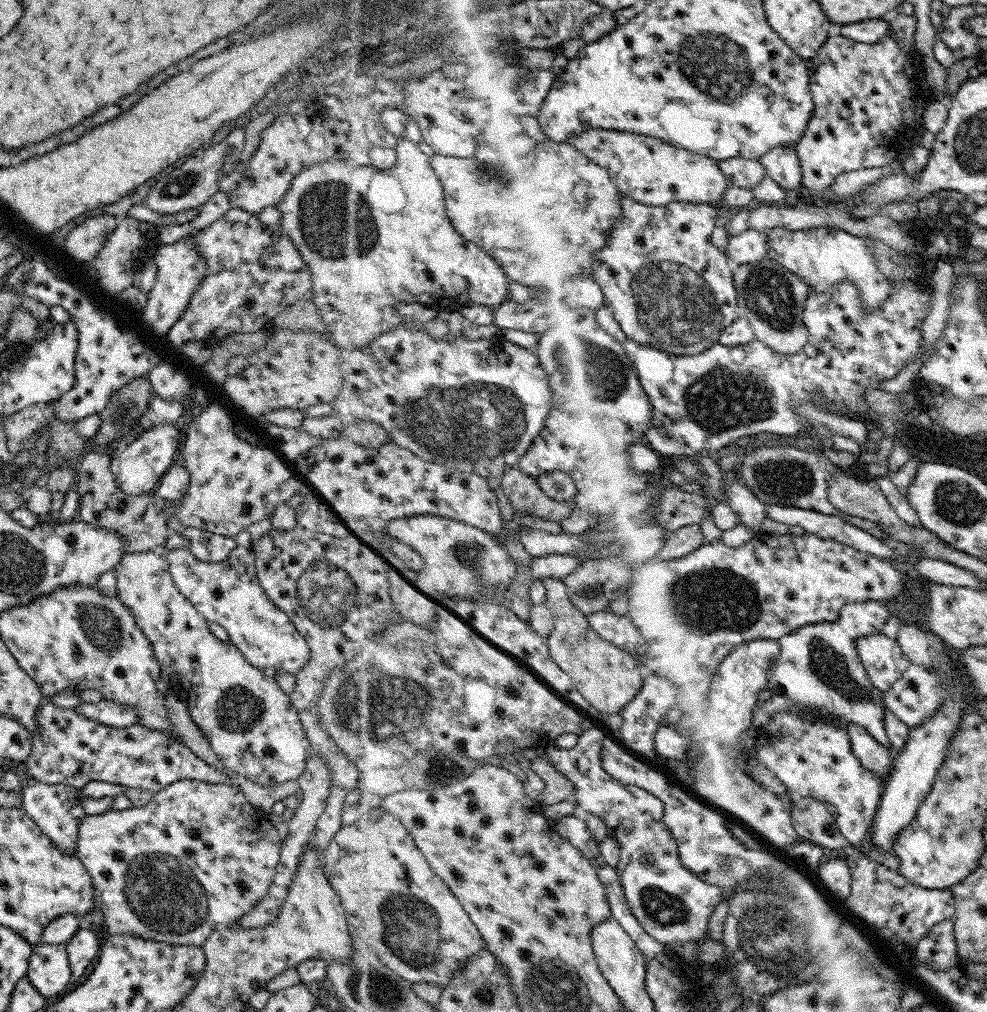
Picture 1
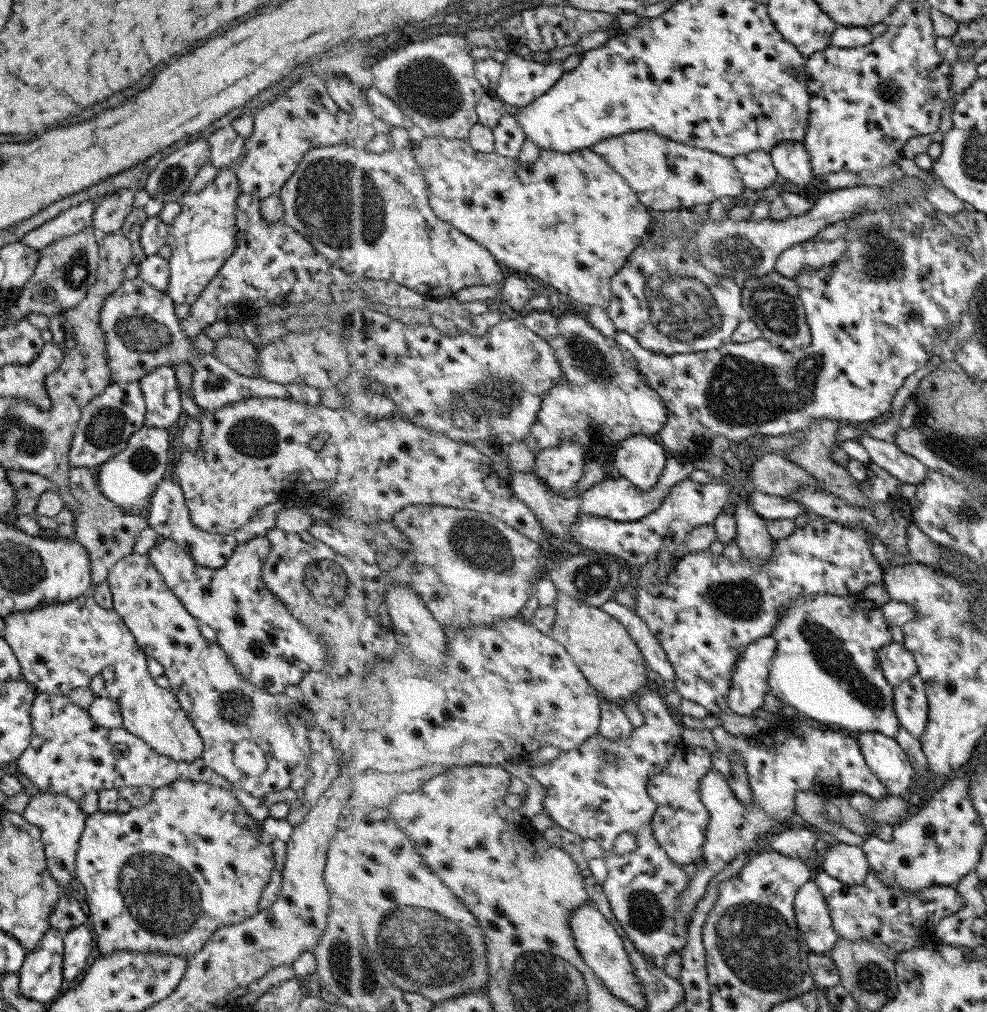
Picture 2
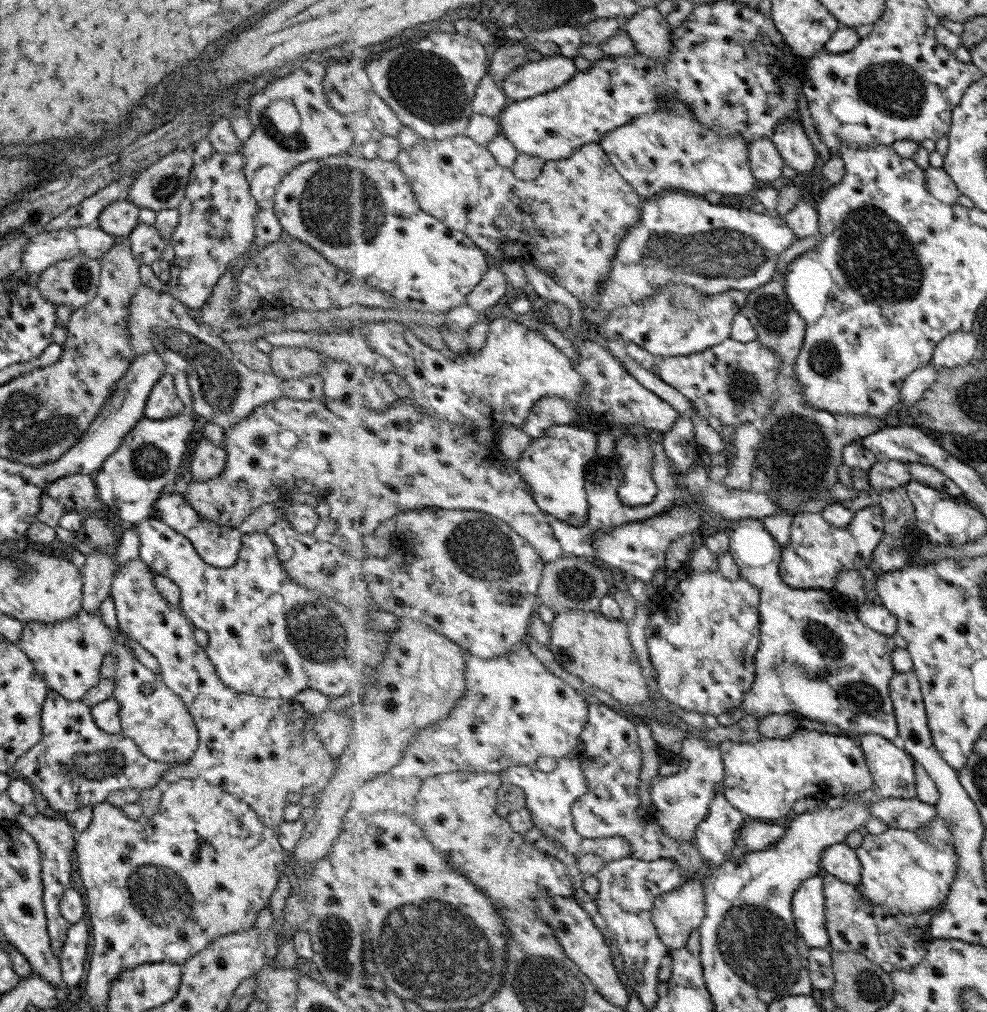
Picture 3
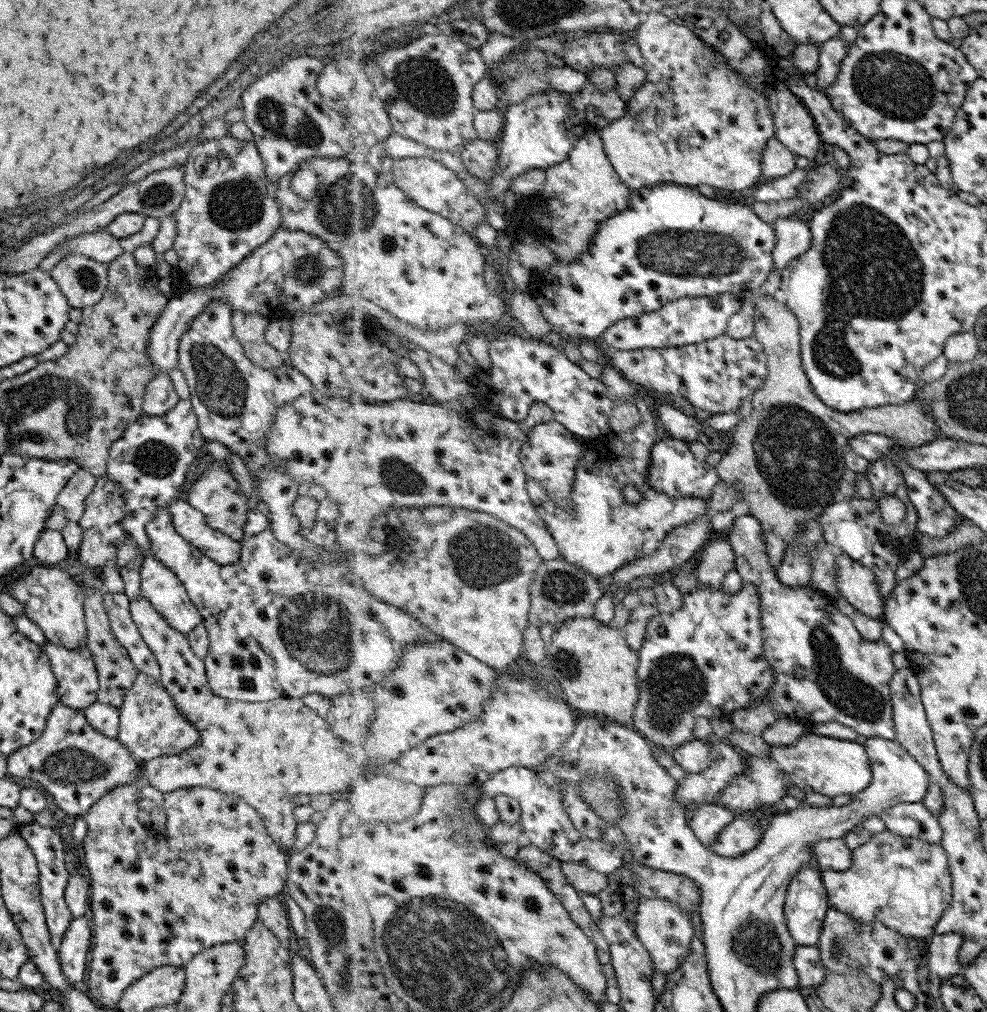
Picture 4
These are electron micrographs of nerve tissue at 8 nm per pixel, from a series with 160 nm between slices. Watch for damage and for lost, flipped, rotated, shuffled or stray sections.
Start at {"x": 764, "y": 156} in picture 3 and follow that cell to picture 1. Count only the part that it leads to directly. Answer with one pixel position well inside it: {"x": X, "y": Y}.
{"x": 746, "y": 173}

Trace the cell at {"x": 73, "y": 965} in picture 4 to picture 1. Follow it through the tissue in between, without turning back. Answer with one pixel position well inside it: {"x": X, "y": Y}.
{"x": 83, "y": 945}

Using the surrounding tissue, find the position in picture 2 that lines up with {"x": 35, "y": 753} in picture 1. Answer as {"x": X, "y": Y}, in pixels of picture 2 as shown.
{"x": 30, "y": 749}

